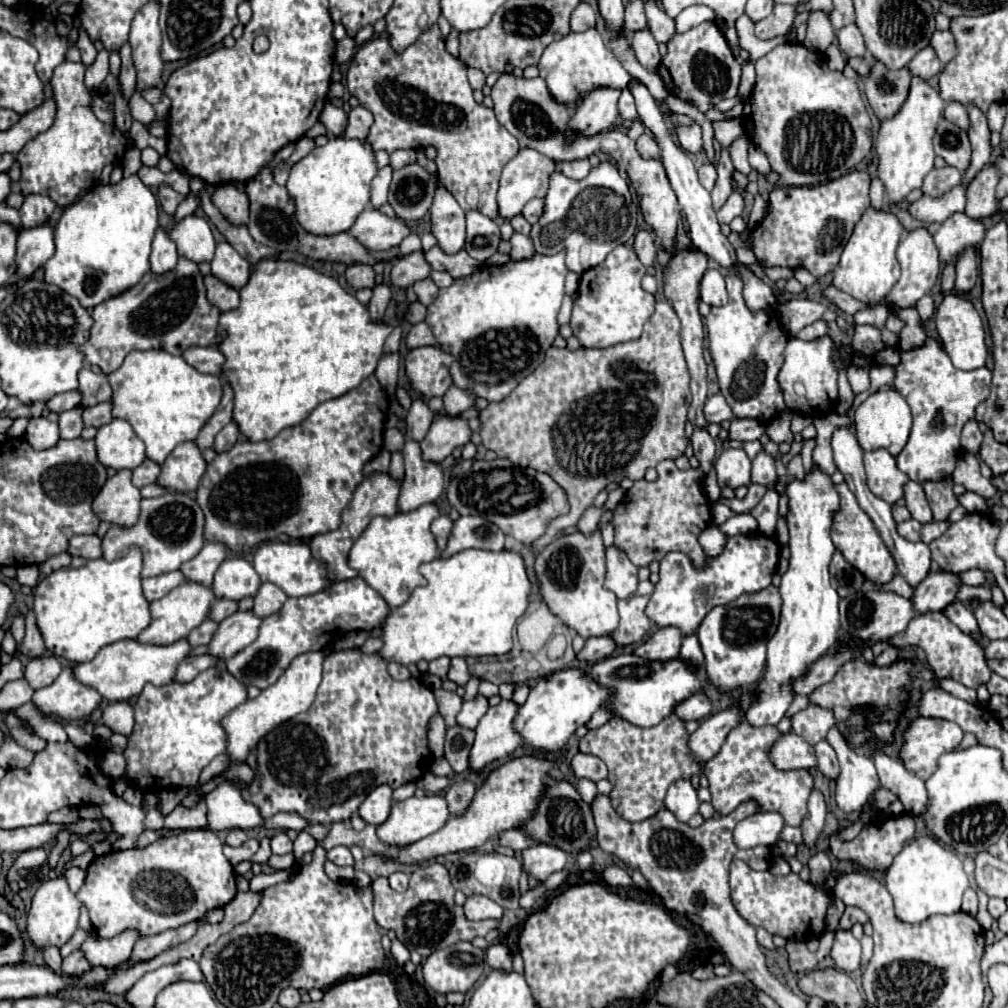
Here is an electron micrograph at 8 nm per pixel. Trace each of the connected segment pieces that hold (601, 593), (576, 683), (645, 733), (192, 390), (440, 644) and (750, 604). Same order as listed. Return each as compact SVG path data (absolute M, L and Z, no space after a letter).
M573 532L549 542L535 558L535 576L541 584L539 592L549 610L583 638L607 636L617 628L617 596L603 588L605 580L605 548L601 532L585 536Z
M567 668L553 672L551 676L545 676L531 688L529 698L523 706L519 706L517 716L513 720L513 728L517 734L521 734L523 746L537 752L557 752L561 750L569 736L583 724L589 722L591 714L601 708L611 690L595 684L585 676L585 670L581 668Z
M669 714L653 728L639 728L621 718L611 718L601 728L589 730L579 740L579 750L595 754L607 764L607 780L613 786L609 800L613 810L629 822L641 822L655 816L663 808L665 792L671 782L677 782L679 778L691 780L691 776L699 776L703 772L703 766L691 756L685 722L675 714Z
M163 350L131 352L123 364L107 376L113 396L113 418L123 418L145 442L149 460L161 464L167 454L181 442L195 440L207 416L215 412L221 400L221 380L191 368L181 356Z
M463 550L451 558L435 558L419 568L427 578L427 586L415 588L409 600L393 608L383 622L383 646L377 652L385 662L397 662L401 666L417 664L419 660L435 660L441 656L499 656L511 650L511 632L517 618L527 610L531 582L517 552L487 552L487 550Z
M775 586L763 592L741 596L731 604L713 608L699 626L699 642L705 654L705 672L719 692L729 692L741 686L753 686L763 678L767 642L777 630L781 612L781 596Z

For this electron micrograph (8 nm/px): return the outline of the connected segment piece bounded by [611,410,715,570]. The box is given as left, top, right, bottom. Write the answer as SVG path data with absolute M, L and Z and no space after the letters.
M699 410L693 422L695 430L691 438L699 468L681 472L673 460L663 460L657 464L659 478L655 482L633 482L621 504L613 510L611 524L615 528L615 546L623 550L635 566L649 566L653 560L659 560L661 554L667 552L685 552L697 570L707 568L707 556L699 544L699 536L711 522L711 504L703 490L703 480L713 468L715 440L705 432L705 424L707 422Z

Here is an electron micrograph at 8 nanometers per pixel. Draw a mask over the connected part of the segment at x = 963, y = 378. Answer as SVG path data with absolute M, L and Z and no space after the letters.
M927 338L925 346L901 352L901 364L897 366L895 390L907 400L913 414L913 428L909 442L895 458L897 468L907 474L909 480L919 484L923 482L941 482L949 478L955 470L957 460L961 458L961 428L967 420L975 418L977 404L989 398L991 390L991 372L987 368L963 372L957 370L941 348L939 342Z

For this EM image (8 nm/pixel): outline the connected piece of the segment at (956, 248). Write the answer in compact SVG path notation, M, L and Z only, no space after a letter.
M963 212L945 220L933 234L933 242L939 252L939 260L943 264L953 262L959 252L967 246L979 246L985 236L985 226L979 220L971 220Z

